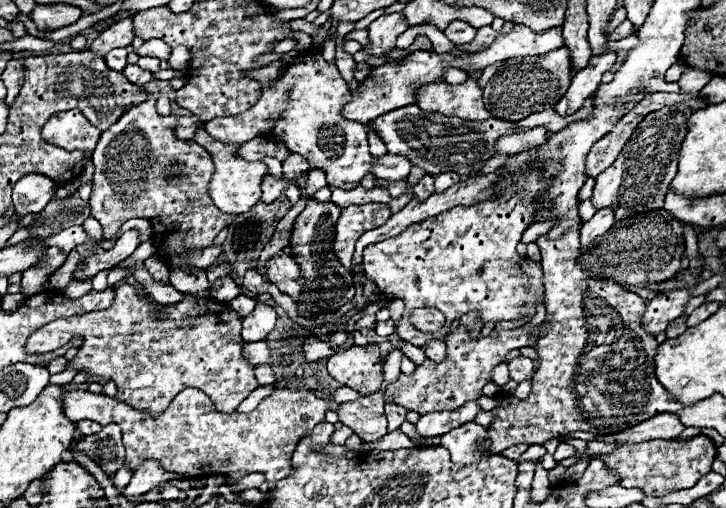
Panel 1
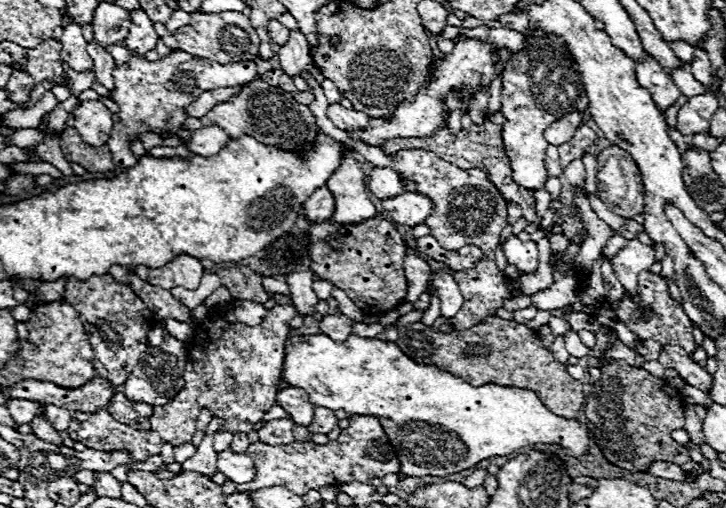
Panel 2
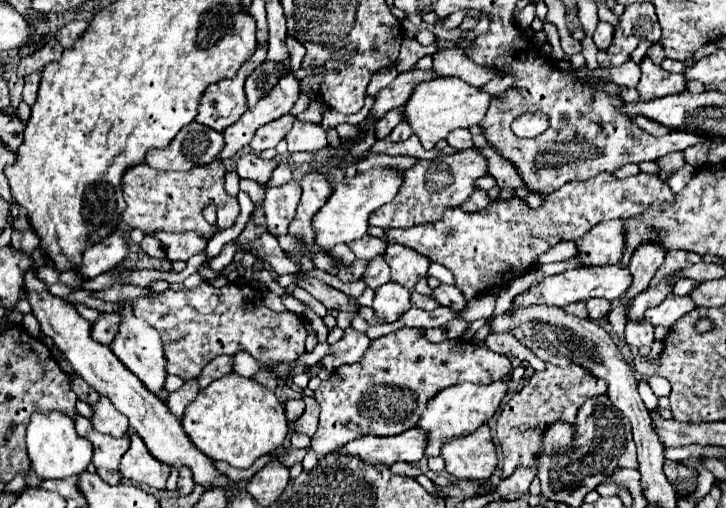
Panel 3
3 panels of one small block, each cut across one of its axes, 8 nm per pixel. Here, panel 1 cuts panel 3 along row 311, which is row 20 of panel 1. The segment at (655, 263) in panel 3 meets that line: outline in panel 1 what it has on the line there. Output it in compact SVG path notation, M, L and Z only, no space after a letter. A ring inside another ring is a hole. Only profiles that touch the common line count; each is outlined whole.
M624 20L618 28L614 28L612 34L608 34L608 38L610 40L622 40L622 38L626 38L630 34L634 34L634 24L630 20Z

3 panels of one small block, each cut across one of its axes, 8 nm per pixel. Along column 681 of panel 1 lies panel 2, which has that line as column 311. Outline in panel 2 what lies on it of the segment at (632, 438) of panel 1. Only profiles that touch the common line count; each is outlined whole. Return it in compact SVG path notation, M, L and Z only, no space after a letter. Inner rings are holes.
M318 406L316 412L314 412L314 420L306 430L314 432L314 434L328 434L336 424L338 424L338 420L336 420L334 412L330 412L328 408Z

